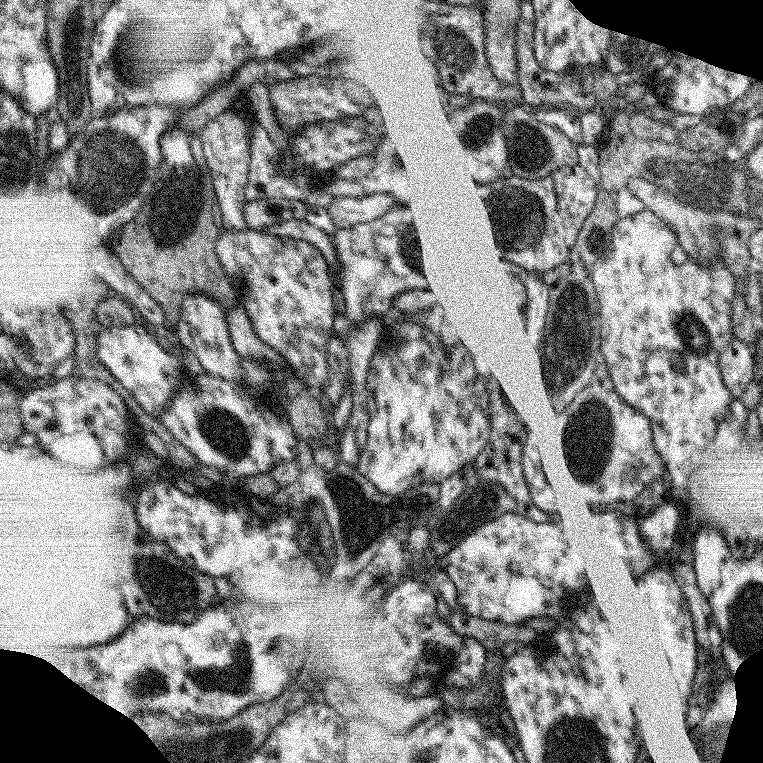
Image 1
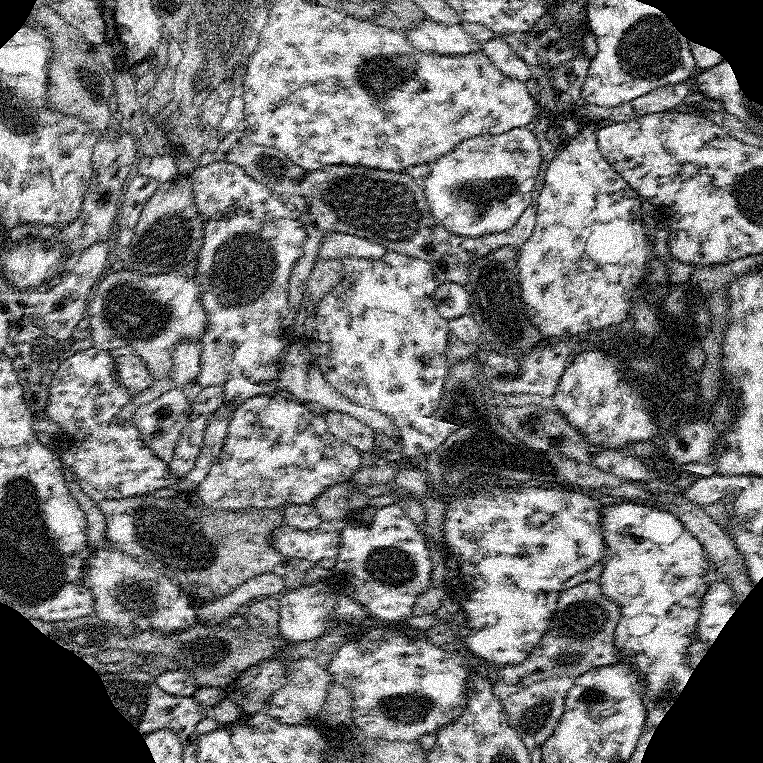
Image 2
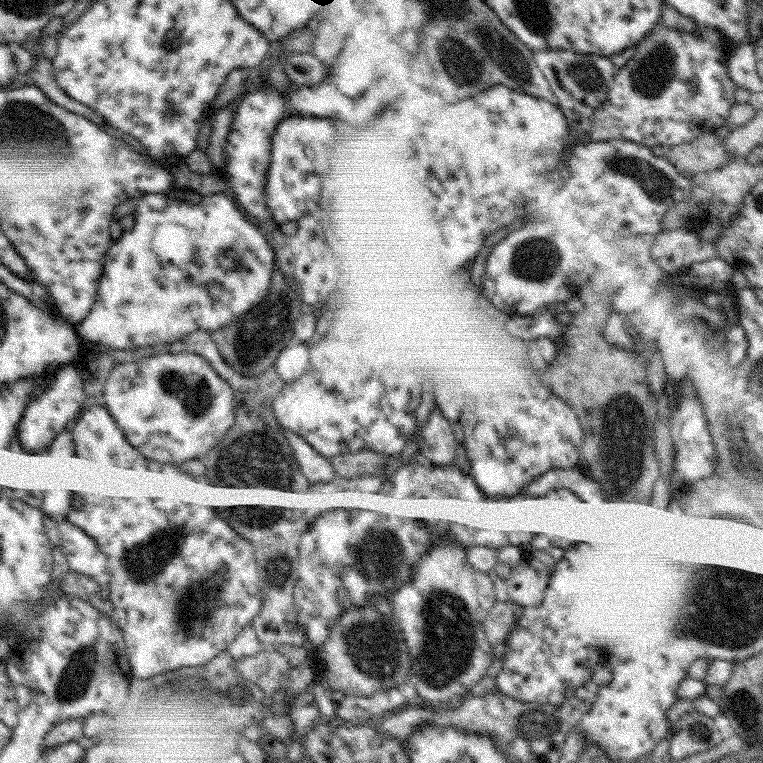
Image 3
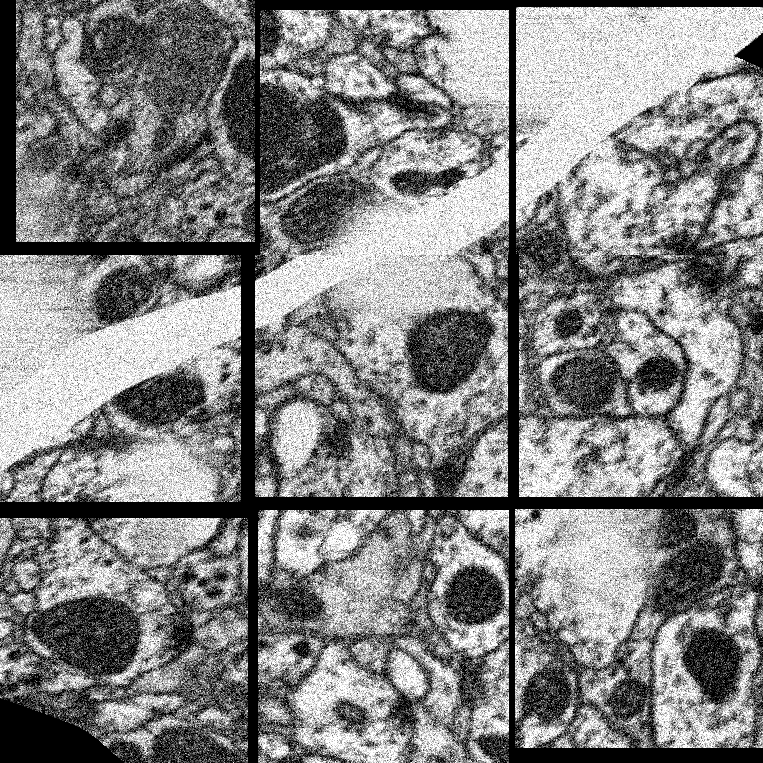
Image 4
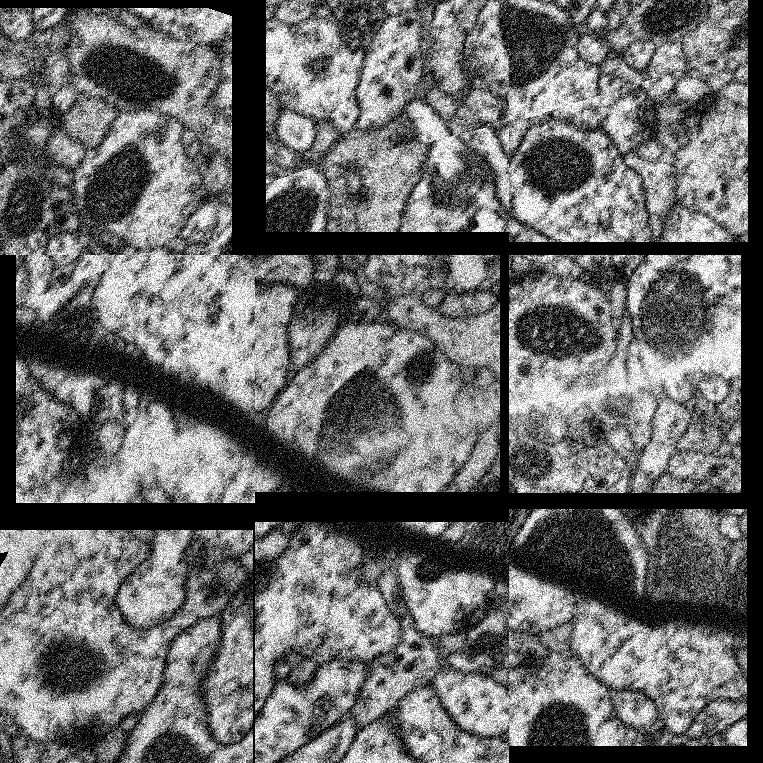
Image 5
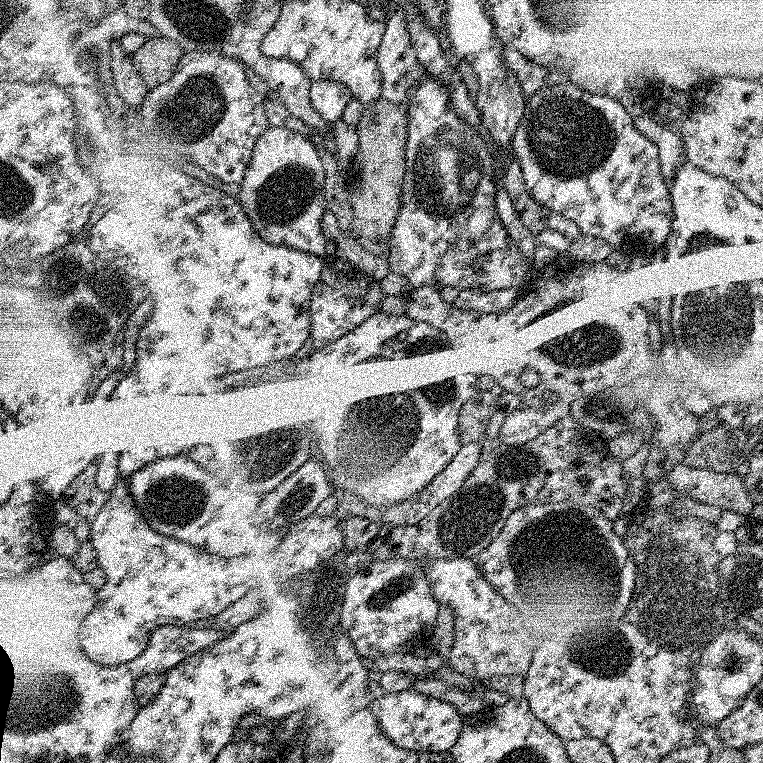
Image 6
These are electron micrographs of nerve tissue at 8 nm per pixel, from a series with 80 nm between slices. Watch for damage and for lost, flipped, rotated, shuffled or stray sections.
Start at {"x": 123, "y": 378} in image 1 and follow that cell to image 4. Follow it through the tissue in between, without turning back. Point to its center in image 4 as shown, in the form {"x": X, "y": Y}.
{"x": 406, "y": 674}

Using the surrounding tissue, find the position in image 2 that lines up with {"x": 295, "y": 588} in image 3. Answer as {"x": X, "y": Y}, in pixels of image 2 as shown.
{"x": 254, "y": 182}

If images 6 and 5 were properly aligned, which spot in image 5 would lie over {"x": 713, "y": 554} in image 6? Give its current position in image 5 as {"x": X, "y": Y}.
{"x": 722, "y": 542}

